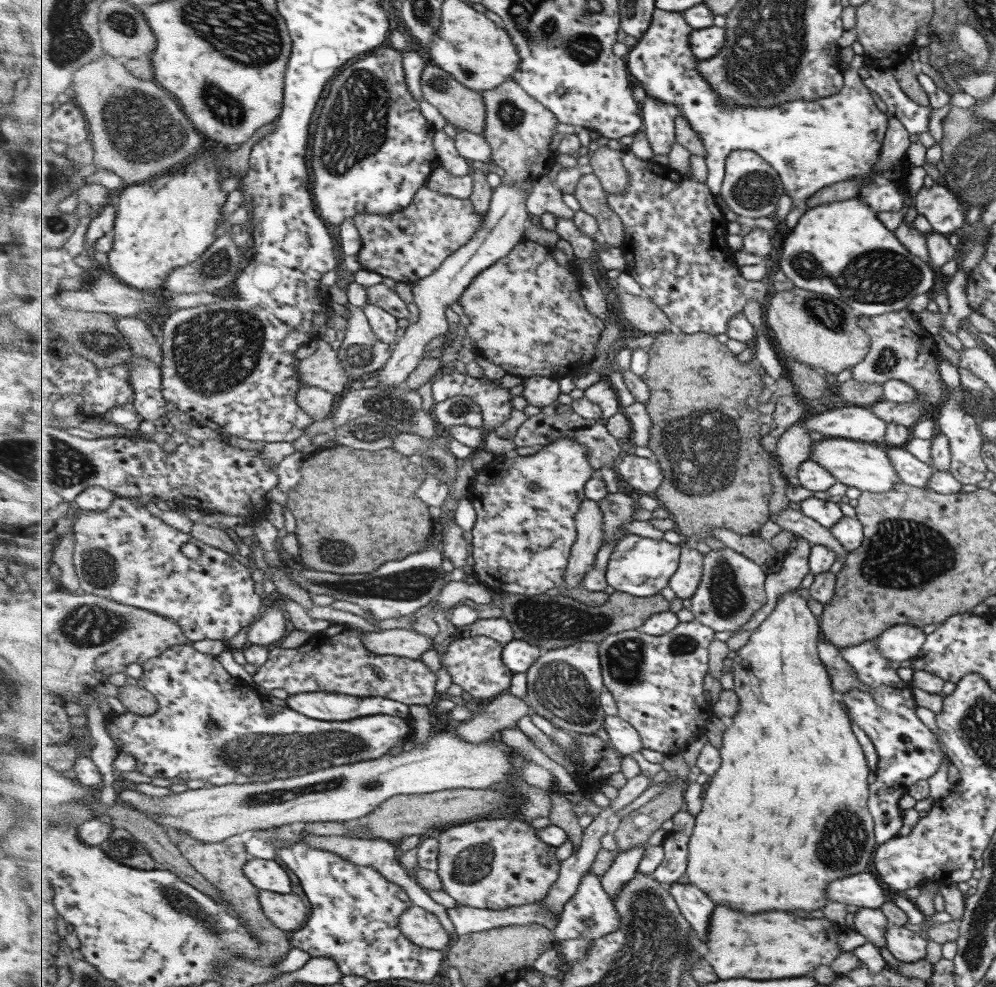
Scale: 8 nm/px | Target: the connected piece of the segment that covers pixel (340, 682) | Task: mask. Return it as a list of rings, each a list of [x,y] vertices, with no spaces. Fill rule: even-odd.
[[[330,624],[325,630],[313,633],[312,638],[299,648],[288,649],[277,645],[276,648],[271,649],[269,660],[263,666],[258,667],[253,676],[253,682],[267,692],[275,688],[283,688],[289,695],[327,691],[360,696],[364,699],[376,696],[387,697],[405,704],[422,704],[431,707],[438,698],[437,690],[435,690],[437,674],[432,671],[431,663],[424,657],[415,660],[391,654],[379,656],[366,647],[365,640],[365,629],[347,624]]]

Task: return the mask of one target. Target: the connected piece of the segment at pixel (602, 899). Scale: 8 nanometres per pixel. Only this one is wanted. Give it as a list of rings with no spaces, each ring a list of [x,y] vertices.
[[[590,869],[583,877],[575,896],[565,904],[562,917],[556,928],[553,928],[553,936],[557,943],[580,937],[599,939],[619,930],[622,924],[623,919],[617,910],[614,898],[607,894],[605,887],[602,885],[601,877]]]

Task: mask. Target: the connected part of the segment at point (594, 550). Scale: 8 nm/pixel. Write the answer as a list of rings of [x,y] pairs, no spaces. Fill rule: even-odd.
[[[586,499],[578,512],[578,542],[574,545],[568,567],[565,587],[579,587],[581,578],[595,564],[605,537],[604,512],[599,501]]]

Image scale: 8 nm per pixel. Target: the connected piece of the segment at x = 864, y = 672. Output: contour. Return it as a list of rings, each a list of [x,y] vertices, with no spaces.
[[[874,639],[838,649],[841,658],[846,660],[859,682],[869,686],[871,691],[862,692],[849,689],[840,698],[851,712],[851,722],[863,730],[873,743],[877,754],[875,781],[868,786],[867,810],[872,816],[873,834],[876,845],[898,835],[901,828],[901,810],[897,805],[900,796],[917,781],[928,779],[937,772],[944,762],[942,750],[937,740],[915,714],[910,685],[897,677],[895,670],[889,667],[889,661],[880,655]]]

